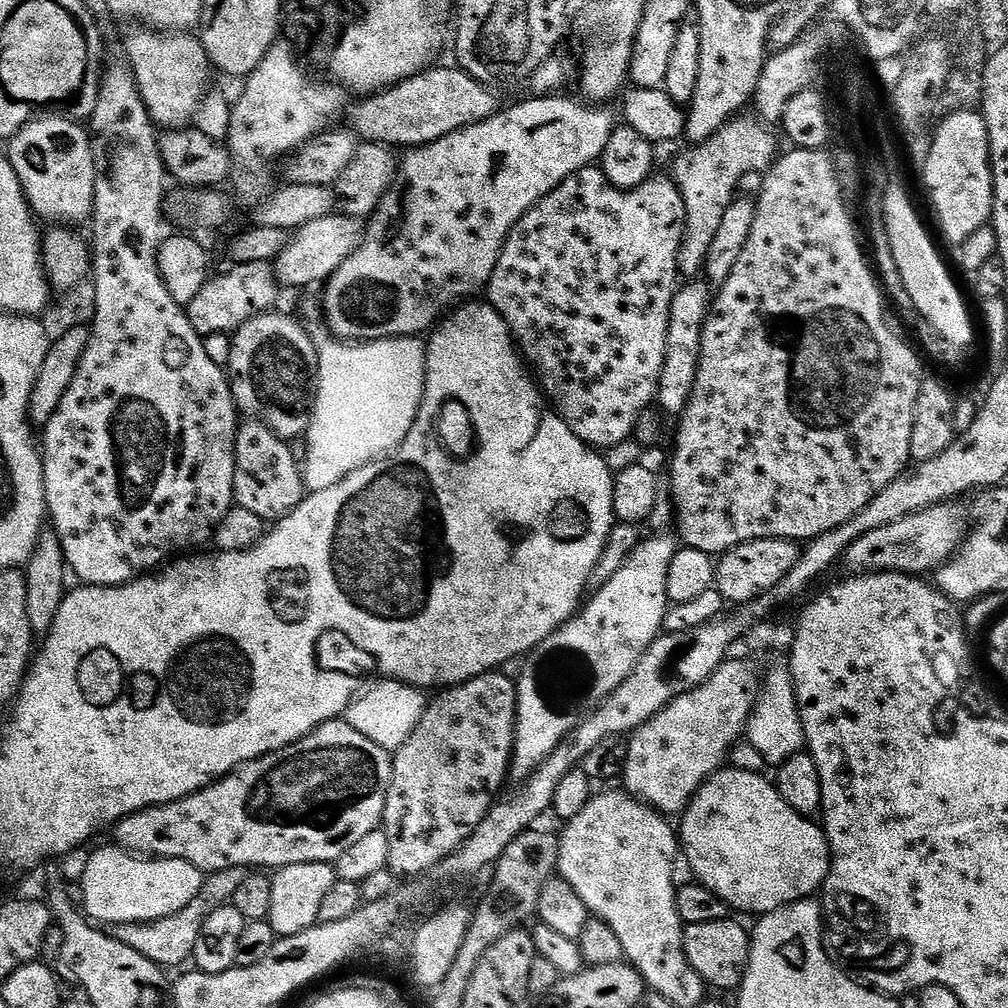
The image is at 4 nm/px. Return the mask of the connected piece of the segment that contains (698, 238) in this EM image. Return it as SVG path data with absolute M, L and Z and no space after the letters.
M737 115L727 124L723 124L715 134L706 138L706 142L685 147L685 152L672 164L670 176L682 194L684 203L684 239L680 241L680 253L676 258L676 266L681 277L694 278L699 275L708 257L710 242L714 242L714 234L718 234L718 226L722 226L722 218L727 214L729 204L737 195L736 187L739 186L740 179L750 175L751 172L763 174L775 163L778 151L776 152L773 129L755 115L752 115L753 117L744 115Z

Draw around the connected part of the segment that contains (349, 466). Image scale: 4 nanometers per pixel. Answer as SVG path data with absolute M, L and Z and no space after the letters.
M410 336L363 342L328 342L325 348L319 349L318 379L314 384L314 403L306 433L308 453L302 456L302 475L308 492L334 486L346 478L346 474L387 456L404 441L424 393L425 351L425 345Z

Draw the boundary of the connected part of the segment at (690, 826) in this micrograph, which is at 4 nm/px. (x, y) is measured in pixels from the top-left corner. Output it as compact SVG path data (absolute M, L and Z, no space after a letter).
M721 767L719 772L700 785L679 817L678 848L695 883L714 893L733 913L753 912L756 918L819 893L824 887L830 863L821 827L817 823L811 824L813 821L809 817L800 816L786 806L782 794L778 794L775 783L769 777L767 780L756 772L728 767Z

